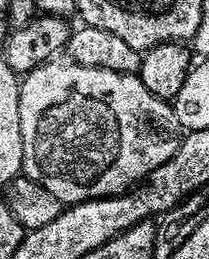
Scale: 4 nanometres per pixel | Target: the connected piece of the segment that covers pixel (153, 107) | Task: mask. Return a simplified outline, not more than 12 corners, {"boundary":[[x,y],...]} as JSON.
{"boundary":[[47,60],[19,86],[23,173],[64,206],[177,151],[134,73]]}

